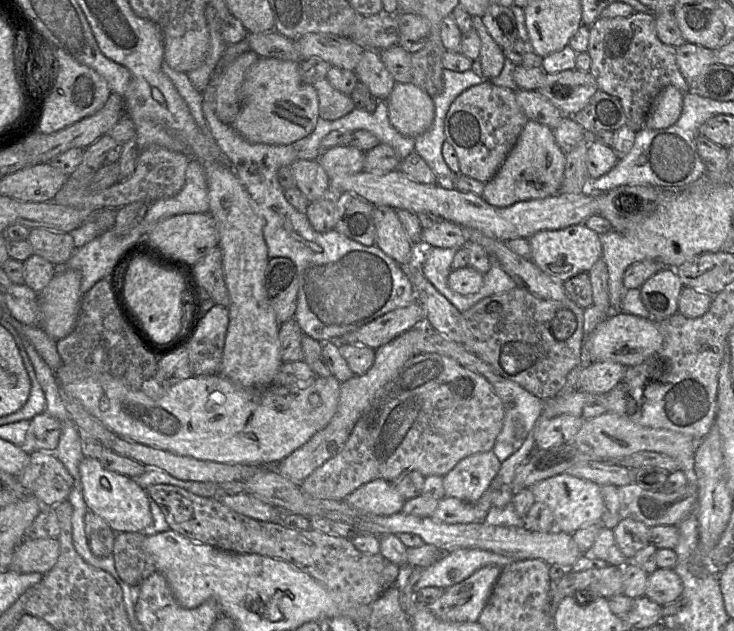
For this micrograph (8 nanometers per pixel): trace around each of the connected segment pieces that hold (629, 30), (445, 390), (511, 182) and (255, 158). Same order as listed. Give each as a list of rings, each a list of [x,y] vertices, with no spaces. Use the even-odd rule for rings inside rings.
[[[635,12],[629,17],[600,17],[589,29],[588,53],[592,60],[590,72],[600,90],[619,98],[627,117],[626,124],[635,131],[644,128],[651,104],[663,88],[672,85],[684,94],[690,91],[690,84],[681,74],[676,62],[677,48],[663,43],[658,38],[655,15],[651,12]]]
[[[424,352],[412,356],[400,368],[397,374],[387,382],[375,395],[369,408],[356,423],[353,431],[343,445],[339,453],[327,460],[323,465],[311,473],[302,483],[301,488],[308,495],[318,499],[345,500],[348,495],[361,486],[383,479],[388,482],[395,482],[404,473],[418,471],[424,477],[437,475],[445,476],[460,460],[473,454],[491,451],[498,434],[501,432],[504,422],[505,410],[501,399],[496,394],[491,383],[480,374],[465,368],[455,359],[439,353]]]
[[[528,120],[498,172],[485,183],[481,197],[493,206],[508,207],[519,201],[558,194],[564,179],[566,154],[557,144],[552,128]]]
[[[207,5],[205,9],[205,18],[210,35],[210,48],[203,64],[197,69],[188,73],[183,73],[173,70],[165,61],[163,61],[162,71],[169,77],[180,96],[186,102],[200,132],[203,136],[207,136],[209,140],[211,140],[213,136],[221,151],[229,159],[237,177],[246,188],[254,209],[263,219],[263,236],[268,248],[268,257],[287,257],[294,262],[298,274],[298,294],[294,318],[302,332],[320,342],[337,341],[346,333],[356,330],[394,309],[406,307],[412,304],[417,300],[417,294],[410,279],[404,273],[402,265],[388,256],[376,244],[365,246],[345,236],[336,229],[328,232],[316,231],[309,222],[306,212],[298,211],[286,200],[284,189],[278,181],[278,170],[283,166],[290,166],[297,160],[319,159],[323,152],[321,142],[331,131],[349,130],[355,132],[363,129],[373,133],[381,143],[391,146],[396,151],[401,162],[410,153],[416,151],[416,153],[418,153],[435,172],[438,177],[438,184],[445,188],[454,188],[457,174],[449,168],[442,154],[442,146],[446,141],[444,132],[445,116],[452,102],[463,91],[489,80],[478,76],[472,70],[457,72],[454,70],[444,69],[444,88],[440,94],[433,97],[435,105],[434,121],[426,132],[416,138],[405,136],[395,129],[389,119],[388,105],[386,101],[379,100],[374,112],[368,112],[365,108],[355,107],[350,113],[336,120],[326,120],[319,117],[315,129],[304,138],[293,143],[284,145],[251,143],[238,134],[231,124],[223,123],[218,119],[215,114],[215,100],[203,100],[202,103],[202,93],[206,90],[212,74],[215,71],[215,66],[228,46],[221,35],[221,19],[219,18],[216,9],[211,5]]]

